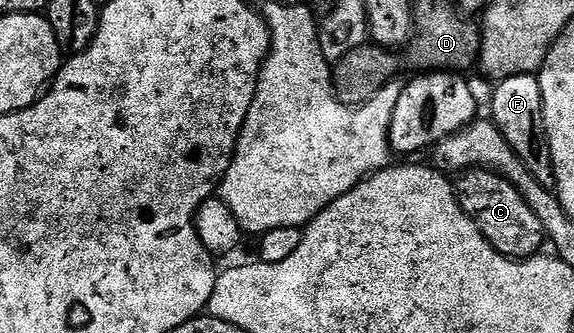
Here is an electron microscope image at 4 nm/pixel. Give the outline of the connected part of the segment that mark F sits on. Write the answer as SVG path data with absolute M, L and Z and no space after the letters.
M534 73L513 75L509 79L498 82L491 93L490 120L505 135L509 147L525 163L529 175L537 179L537 183L551 187L555 184L555 168L547 142L547 132L543 122L543 100L541 99L541 83Z

